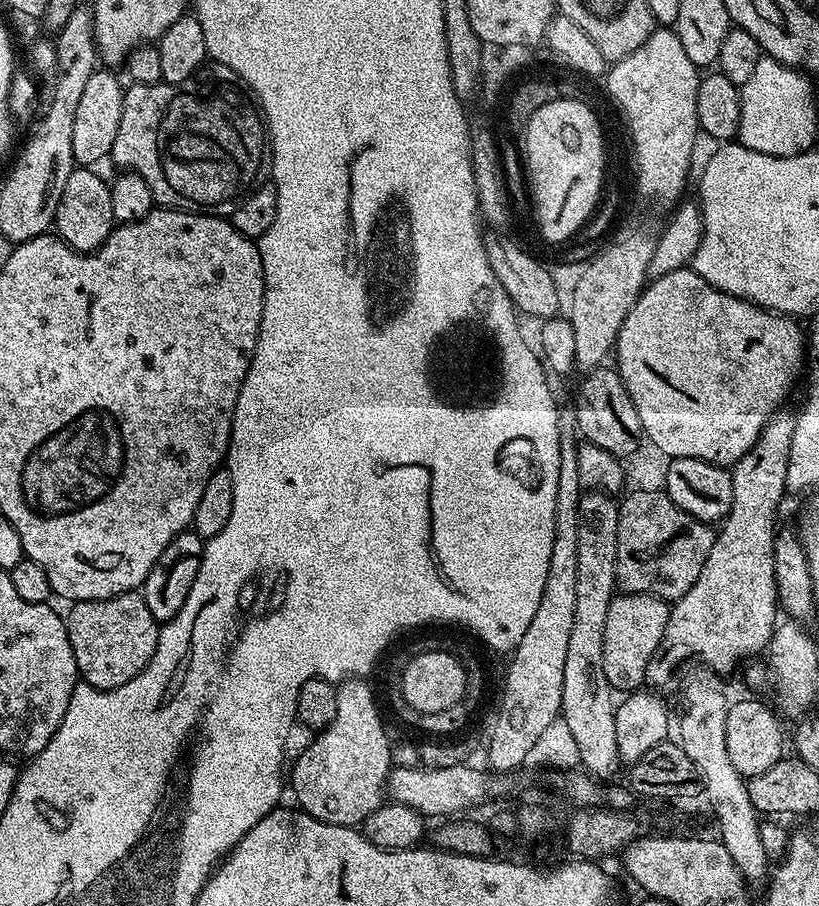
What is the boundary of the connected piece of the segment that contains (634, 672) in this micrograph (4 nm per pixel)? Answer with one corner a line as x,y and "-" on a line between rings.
617,594
612,597
610,610
606,610
606,634
602,642
602,670
606,674
606,682
617,693
631,694
645,683
650,658
654,658
658,646
664,640
669,611
669,605
657,596

